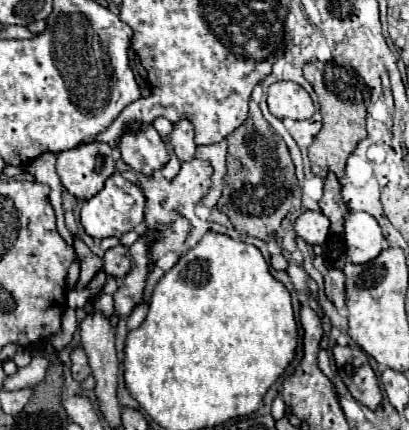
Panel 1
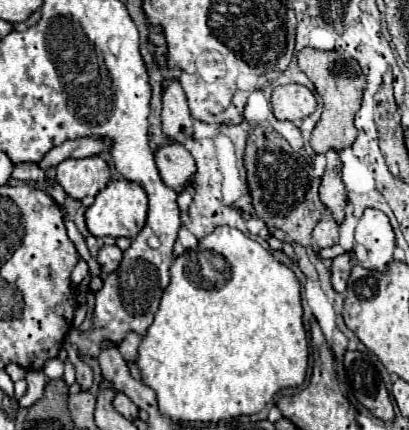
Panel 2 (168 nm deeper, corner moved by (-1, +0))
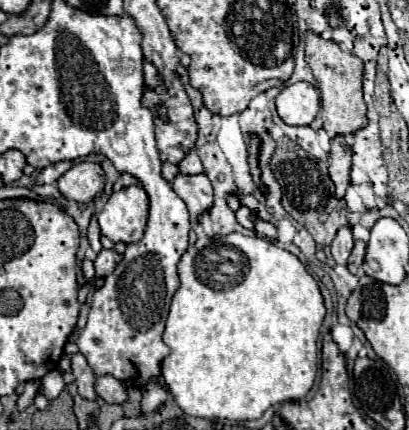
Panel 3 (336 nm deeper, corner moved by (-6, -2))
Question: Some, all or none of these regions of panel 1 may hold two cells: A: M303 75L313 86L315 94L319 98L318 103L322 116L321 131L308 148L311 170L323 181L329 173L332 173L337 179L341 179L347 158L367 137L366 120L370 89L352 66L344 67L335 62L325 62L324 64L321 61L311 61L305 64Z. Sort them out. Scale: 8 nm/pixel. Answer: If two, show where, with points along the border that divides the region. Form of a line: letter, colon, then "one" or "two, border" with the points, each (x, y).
A: one

